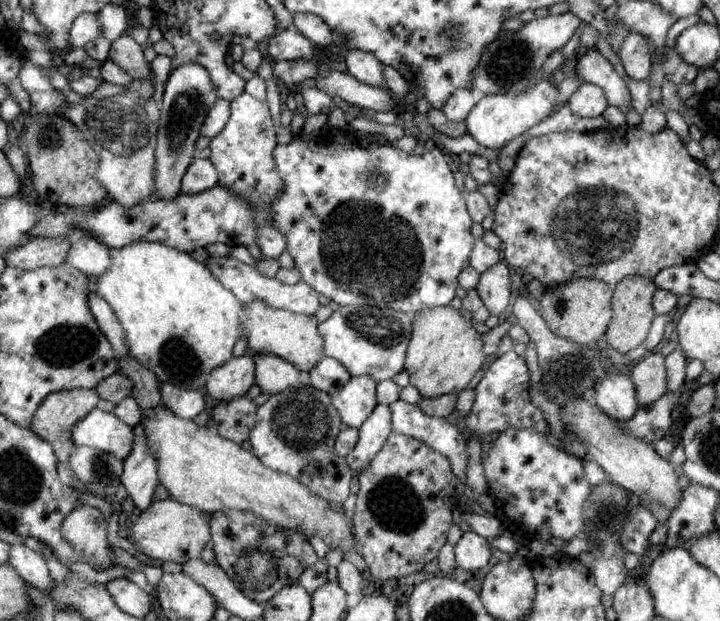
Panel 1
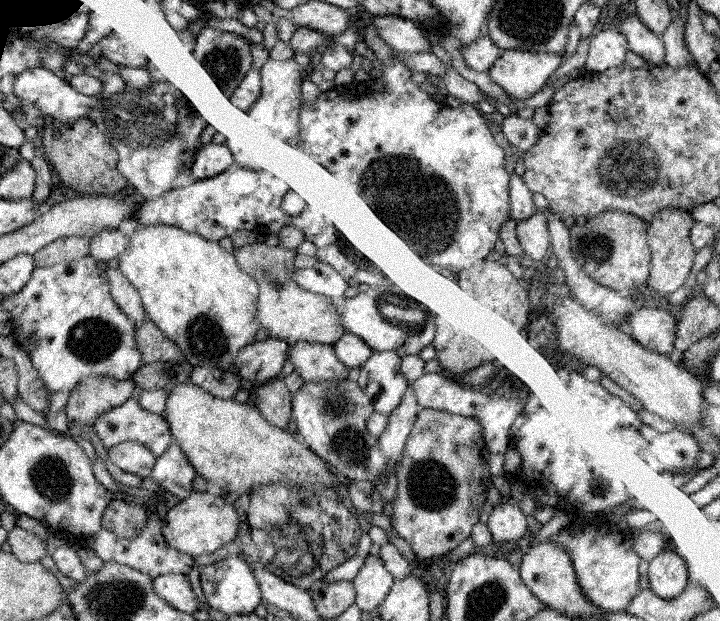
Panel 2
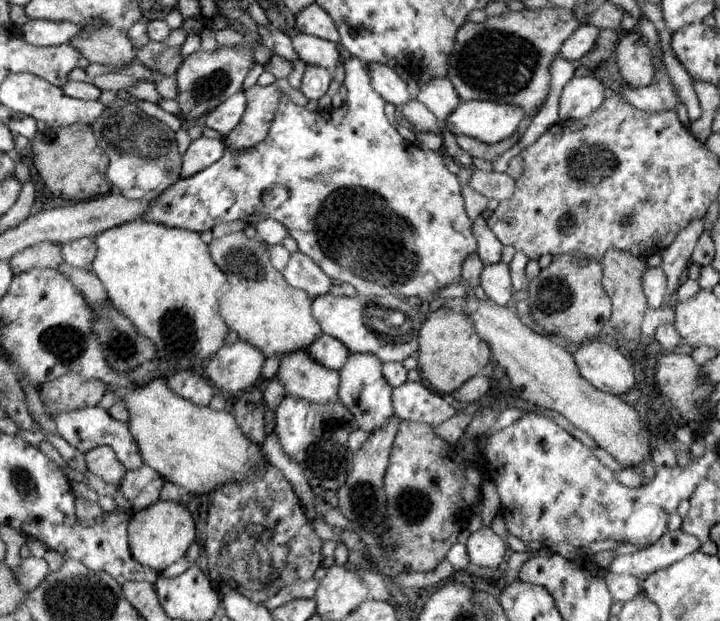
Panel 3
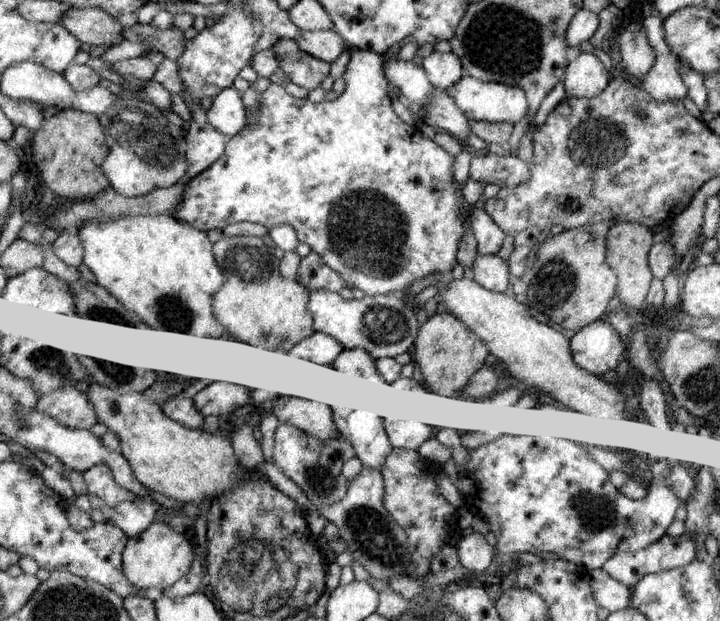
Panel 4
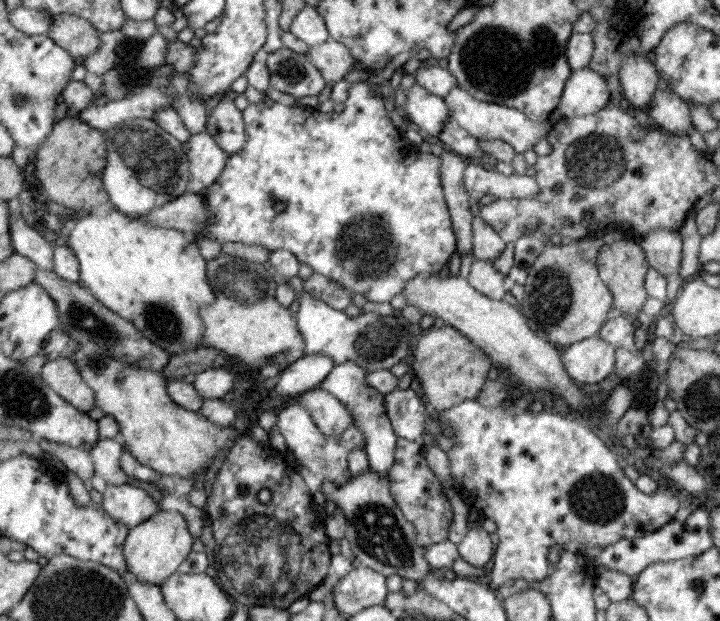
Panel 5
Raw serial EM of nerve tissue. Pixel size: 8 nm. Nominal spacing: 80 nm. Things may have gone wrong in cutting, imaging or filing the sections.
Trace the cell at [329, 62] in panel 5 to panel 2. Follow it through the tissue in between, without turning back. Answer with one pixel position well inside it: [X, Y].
[328, 19]

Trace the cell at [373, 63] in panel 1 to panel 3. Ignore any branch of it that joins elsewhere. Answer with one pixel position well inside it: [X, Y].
[384, 79]

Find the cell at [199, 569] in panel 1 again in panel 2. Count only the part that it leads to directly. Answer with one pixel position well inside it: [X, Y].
[276, 591]

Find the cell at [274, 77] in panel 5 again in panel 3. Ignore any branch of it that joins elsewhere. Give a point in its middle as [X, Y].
[315, 83]

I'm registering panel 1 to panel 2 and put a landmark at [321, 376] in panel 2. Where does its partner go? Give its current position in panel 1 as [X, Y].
[291, 397]

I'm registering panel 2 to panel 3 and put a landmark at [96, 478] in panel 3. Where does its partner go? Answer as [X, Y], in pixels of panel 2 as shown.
[126, 473]

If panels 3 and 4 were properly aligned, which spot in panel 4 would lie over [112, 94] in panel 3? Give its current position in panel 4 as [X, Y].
[112, 80]

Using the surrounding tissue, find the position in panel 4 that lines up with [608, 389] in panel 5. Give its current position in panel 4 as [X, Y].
[611, 375]

